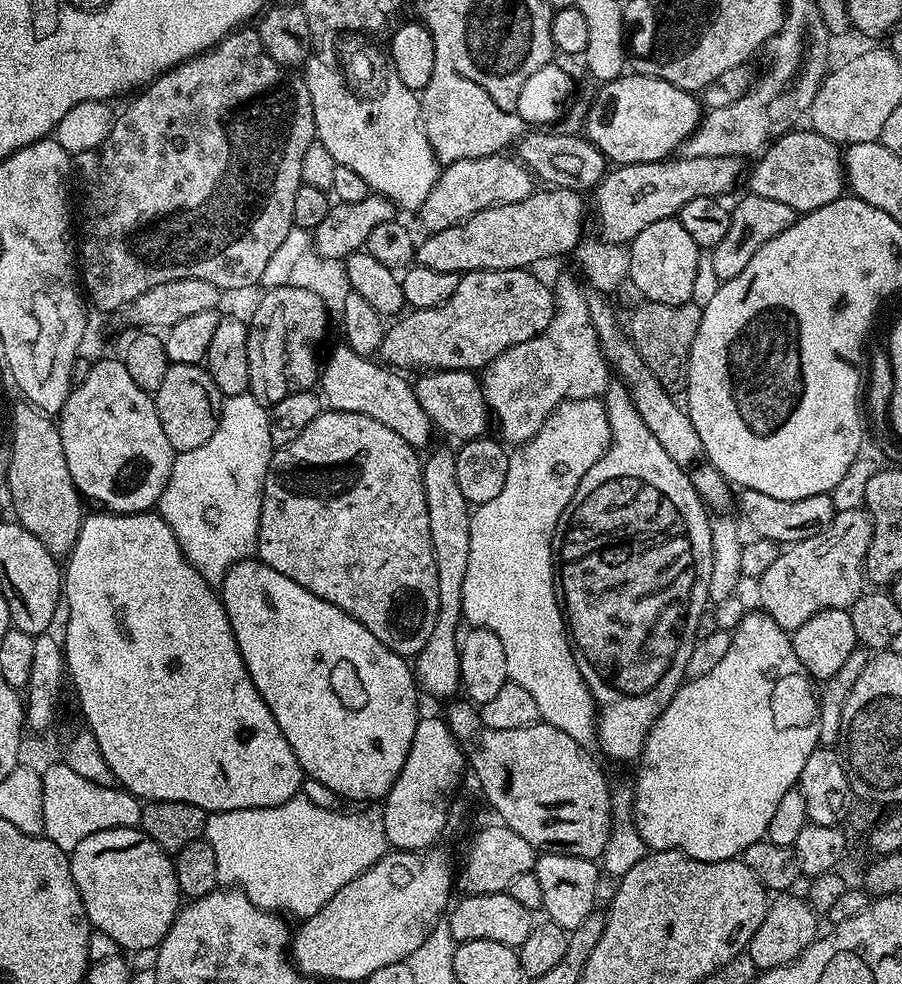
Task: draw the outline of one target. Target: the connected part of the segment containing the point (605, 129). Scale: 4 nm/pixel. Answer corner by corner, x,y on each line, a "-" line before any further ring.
621,74
612,80
603,81
600,88
591,97
588,119
586,123
586,138
594,146
600,148
604,159
613,165
645,164
655,160
667,160
672,152
681,147
689,134
700,127
702,104
693,93
682,90
662,78
645,76
643,74

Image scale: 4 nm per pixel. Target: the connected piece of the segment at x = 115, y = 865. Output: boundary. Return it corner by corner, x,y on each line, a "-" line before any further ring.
139,827
106,828
82,839
70,853
72,877
78,886
82,906
93,929
114,938
117,949
129,948
132,952
144,952
159,948
166,938
176,913
180,911
182,897
176,881
176,866
169,853
164,852

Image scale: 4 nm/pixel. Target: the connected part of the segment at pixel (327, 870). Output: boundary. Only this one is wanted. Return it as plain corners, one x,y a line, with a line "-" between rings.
297,794
291,800
269,808
213,812
204,827
203,839
208,840
214,850
221,885
239,888
254,906
268,912
307,918
318,914
346,882
354,882
358,874
370,870
370,866
389,851
381,809
376,806
365,808
368,808
365,812
336,812
335,807
323,808

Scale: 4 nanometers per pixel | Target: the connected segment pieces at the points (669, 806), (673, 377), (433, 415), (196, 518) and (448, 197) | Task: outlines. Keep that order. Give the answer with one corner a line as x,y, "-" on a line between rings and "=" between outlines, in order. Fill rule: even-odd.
763,610
755,611
746,613
741,618
740,625
731,629
730,650
726,650
722,662
718,662
718,666
714,666
714,670
710,670
710,674
702,674
702,678
694,678
681,684
679,690
674,694
674,698
670,698
670,706
666,706
666,710
662,710
662,714
652,723
652,728
648,731
644,749
640,751
638,761
640,769
636,772
636,788
634,787
632,798
632,816
636,820
636,829
642,838
645,849
653,852
684,852
690,858
706,862
737,859
754,842
767,837
774,809
778,807
780,799
791,788
799,785
802,766
806,766
806,758
810,758
810,754
820,744
818,692
813,681
809,679
808,671
802,666
802,662
798,662
798,654
794,654
792,637
=
653,300
640,302
632,312
632,321
627,321
626,331
638,354
642,354
642,362
650,366
654,378
670,393
680,394
687,389
690,350
701,322
702,308
696,304
659,304
=
446,370
445,372
429,371
420,374
414,380
416,397
422,402
422,410
431,418
433,425
440,428
448,436
453,436
456,442
477,440
489,430
490,413
488,404
484,401
484,385
476,372
466,370
=
249,391
238,394
237,396
227,397
227,399
223,401
220,409
218,430
214,430
214,434
210,434
210,439
206,442
202,442
202,446
198,446
194,450
175,453
172,469
170,470
170,478
166,482
164,492
160,495
160,503
158,505
160,517
164,519
166,526
170,526
170,530
174,530
174,538
178,542
178,546
182,550
184,557
192,563
194,570
198,570
198,574
202,574
202,578
206,578
206,582
213,586
223,585
224,575
238,562
249,559
249,557
256,552
256,539
258,538
260,511
262,510
262,493
264,493
264,479
268,473
268,464
272,461
274,451
274,445
270,438
268,414
269,409
=
497,154
486,158
462,158
447,165
437,178
426,202
418,210
423,231
446,230
469,220
482,210
510,202
522,202
522,198
529,196
534,190
533,175
519,159
509,156

